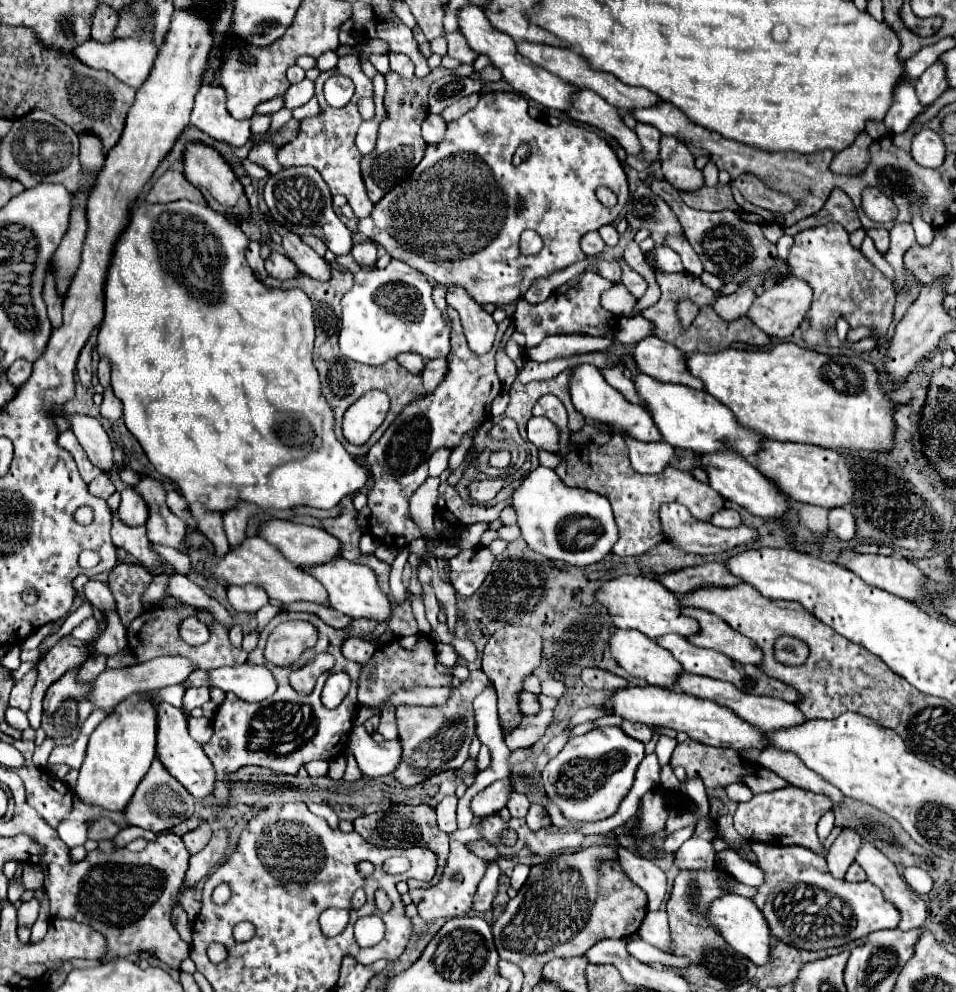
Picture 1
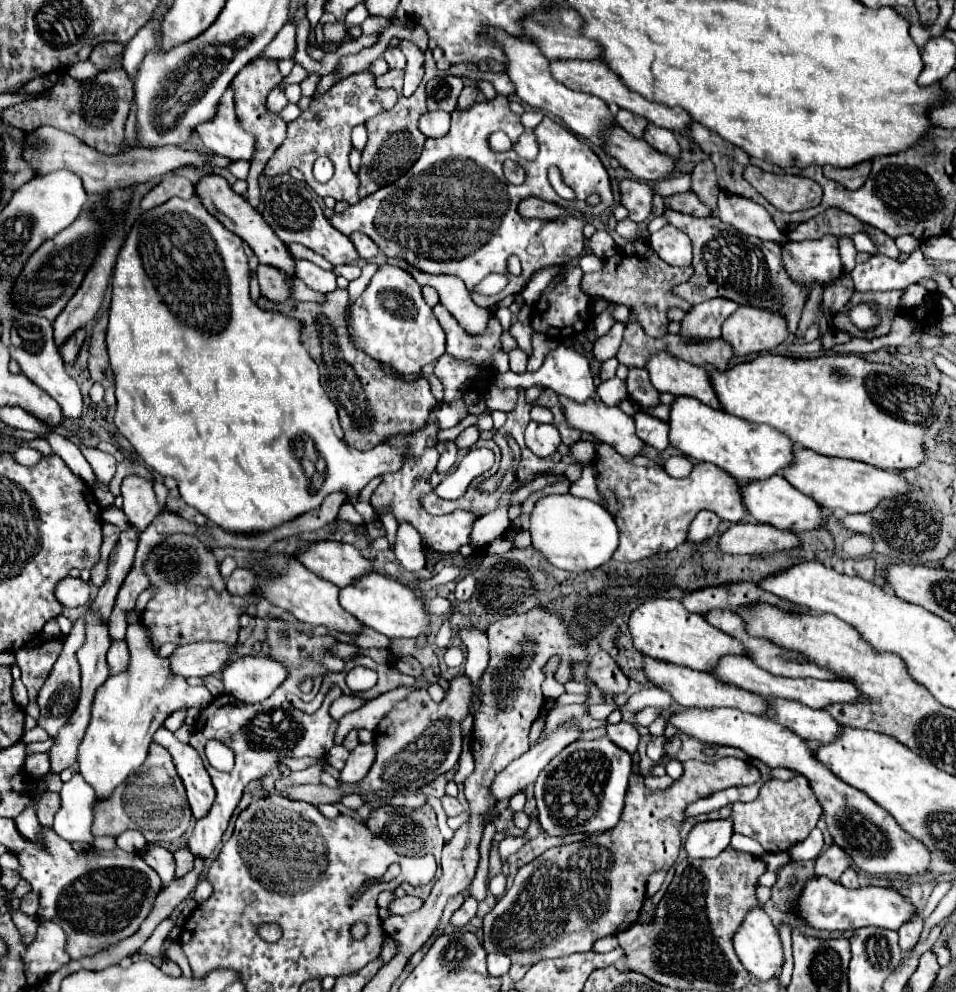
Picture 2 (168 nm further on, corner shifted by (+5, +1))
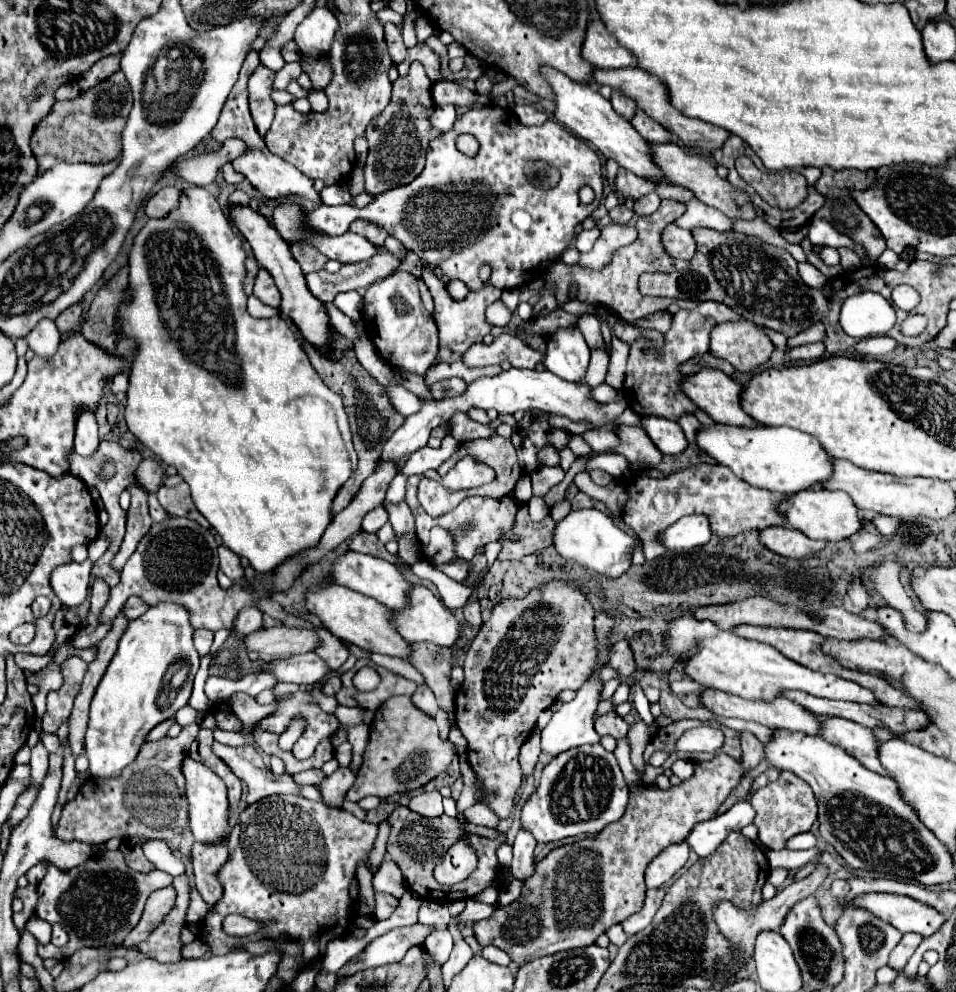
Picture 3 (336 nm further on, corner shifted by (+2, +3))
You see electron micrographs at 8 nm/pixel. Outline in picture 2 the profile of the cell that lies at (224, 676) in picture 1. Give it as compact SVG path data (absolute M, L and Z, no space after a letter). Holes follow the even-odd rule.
M243 656L223 668L221 682L227 694L245 704L253 704L269 698L285 676L285 666L267 656Z

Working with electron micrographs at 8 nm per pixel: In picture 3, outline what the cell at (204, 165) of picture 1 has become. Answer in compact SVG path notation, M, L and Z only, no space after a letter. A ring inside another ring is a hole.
M234 206L234 208L230 208L230 214L234 220L234 226L244 234L244 238L252 246L258 264L264 266L272 274L272 278L280 290L280 296L282 296L278 310L296 324L300 336L306 342L310 342L312 348L316 348L322 354L330 354L332 352L334 326L330 324L326 306L310 294L306 280L304 280L304 274L298 268L298 262L294 262L294 258L290 254L290 246L286 244L286 240L282 240L282 236L278 236L278 232L268 224L268 220L262 214L258 214L256 210L252 210L248 206Z

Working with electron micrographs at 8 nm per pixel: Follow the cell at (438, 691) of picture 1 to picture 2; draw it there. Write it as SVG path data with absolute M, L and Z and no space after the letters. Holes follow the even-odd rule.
M341 696L331 704L331 716L335 720L341 720L345 714L349 714L353 710L359 710L365 704L367 704L367 700L363 700L361 696Z

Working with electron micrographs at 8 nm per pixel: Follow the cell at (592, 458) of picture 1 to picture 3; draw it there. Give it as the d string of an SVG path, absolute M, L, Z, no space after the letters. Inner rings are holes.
M696 464L688 470L676 472L664 480L648 478L648 476L636 476L636 480L628 482L628 504L622 512L622 520L626 526L630 526L638 538L642 538L644 556L646 560L654 560L660 554L666 552L666 548L660 544L658 534L680 520L682 516L690 514L704 514L710 520L712 534L718 538L732 538L736 534L748 532L748 530L766 530L772 526L786 526L786 518L780 514L780 504L788 496L760 490L738 476L730 472L726 466L710 466L710 464Z

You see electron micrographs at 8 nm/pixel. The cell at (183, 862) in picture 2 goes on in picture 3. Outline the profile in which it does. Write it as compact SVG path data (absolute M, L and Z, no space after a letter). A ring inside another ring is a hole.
M182 874L174 878L174 888L178 892L174 908L164 916L162 924L142 944L136 944L136 950L140 954L158 962L176 962L182 958L184 944L180 942L180 932L186 926L186 912L190 904L188 876Z

